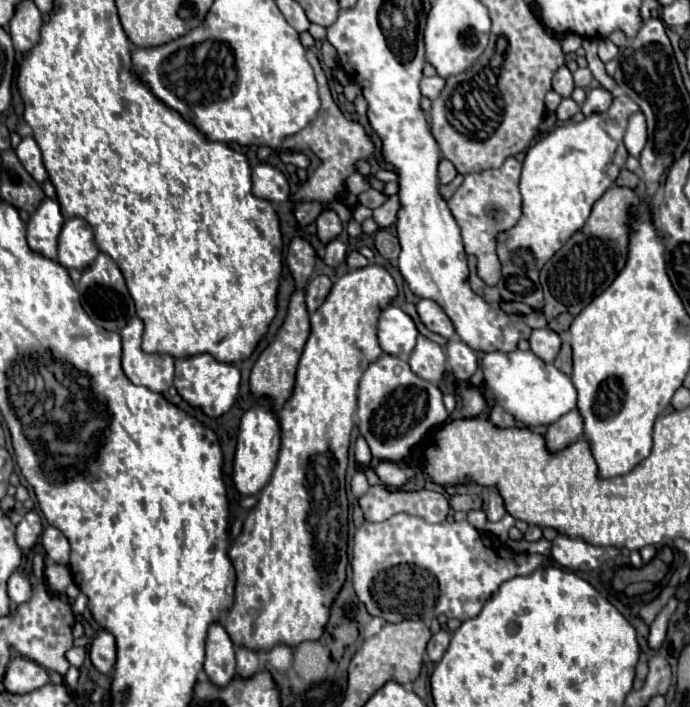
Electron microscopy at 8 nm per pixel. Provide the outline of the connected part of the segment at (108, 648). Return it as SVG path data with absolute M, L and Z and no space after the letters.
M99 631L95 641L91 643L89 649L89 659L93 667L101 673L113 673L115 663L117 663L117 643L115 637L107 631Z

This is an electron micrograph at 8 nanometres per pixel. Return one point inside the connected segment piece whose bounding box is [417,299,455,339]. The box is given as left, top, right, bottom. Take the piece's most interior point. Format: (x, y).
(434, 317)

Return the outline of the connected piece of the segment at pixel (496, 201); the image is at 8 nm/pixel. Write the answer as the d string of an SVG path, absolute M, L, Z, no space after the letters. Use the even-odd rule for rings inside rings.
M509 157L499 169L465 175L463 185L455 191L455 195L451 197L451 203L449 203L449 209L461 229L465 251L467 251L467 255L477 257L477 273L489 287L495 287L501 279L501 261L497 255L497 235L513 229L521 217L519 175L521 175L521 163L515 157ZM489 207L499 207L503 215L497 219L491 219L487 215Z

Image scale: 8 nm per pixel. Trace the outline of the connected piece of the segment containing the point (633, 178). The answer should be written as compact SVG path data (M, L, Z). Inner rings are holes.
M623 169L623 171L619 173L619 177L617 177L617 181L615 181L615 183L617 183L617 185L621 185L621 187L639 187L641 179L639 179L633 171Z

